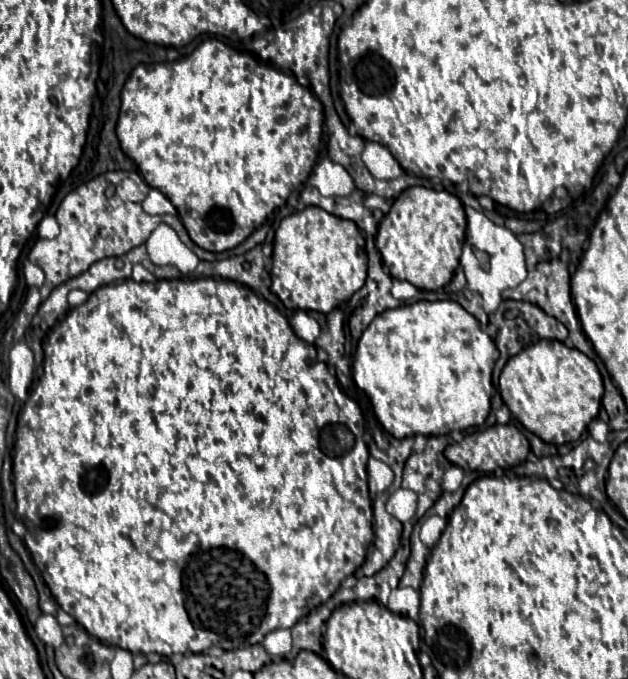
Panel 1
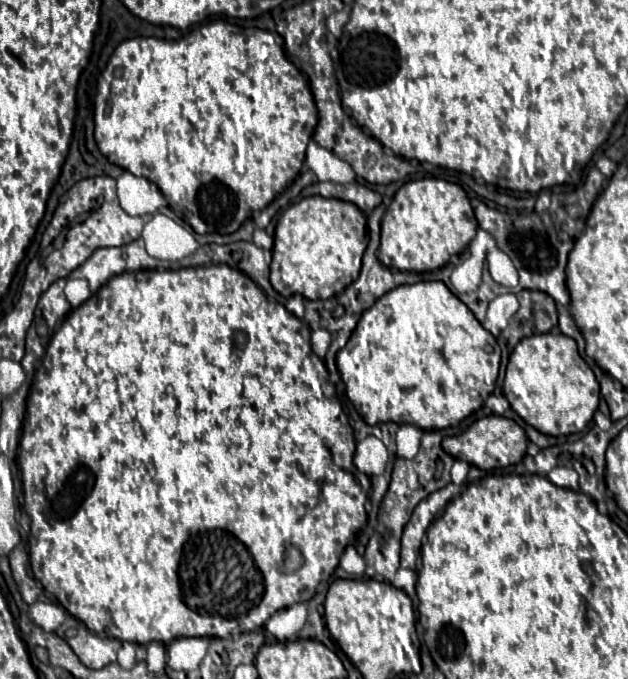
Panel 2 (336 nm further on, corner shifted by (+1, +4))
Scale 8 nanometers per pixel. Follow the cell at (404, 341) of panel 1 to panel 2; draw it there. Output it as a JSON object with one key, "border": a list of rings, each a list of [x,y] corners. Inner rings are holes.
{"border":[[[417,282],[417,284],[399,286],[391,292],[387,292],[387,296],[381,296],[367,312],[363,312],[355,332],[351,334],[351,340],[347,342],[347,346],[337,356],[337,368],[339,368],[339,374],[345,382],[345,390],[347,390],[349,400],[353,402],[355,410],[361,414],[361,418],[367,424],[397,422],[397,424],[413,424],[421,430],[443,430],[449,426],[457,426],[461,420],[465,420],[469,414],[473,414],[475,410],[479,410],[483,406],[483,402],[487,400],[487,396],[495,388],[495,380],[497,380],[497,372],[499,372],[499,360],[501,360],[499,348],[497,348],[497,342],[491,336],[491,332],[487,332],[479,324],[479,320],[473,316],[473,312],[443,282]]]}

